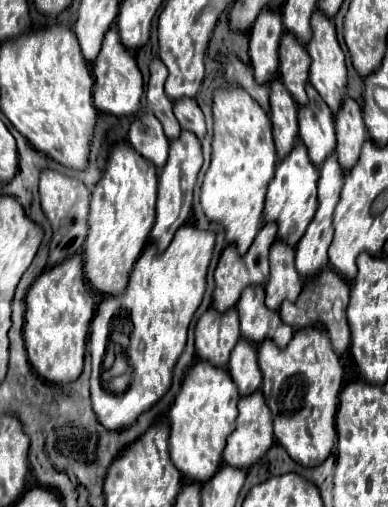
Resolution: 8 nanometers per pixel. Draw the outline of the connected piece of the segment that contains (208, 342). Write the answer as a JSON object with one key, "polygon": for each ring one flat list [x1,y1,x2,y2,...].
{"polygon":[[210,306,196,324,196,354,214,366,226,368,230,352,240,340,240,316,236,308,224,314]]}

